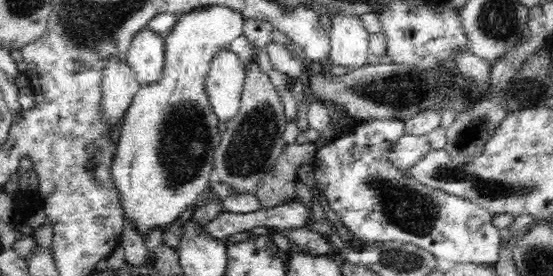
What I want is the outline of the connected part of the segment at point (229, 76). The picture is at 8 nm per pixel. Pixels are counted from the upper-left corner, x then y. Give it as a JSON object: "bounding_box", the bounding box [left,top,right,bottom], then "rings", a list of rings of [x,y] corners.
{"bounding_box":[205,48,245,123],"rings":[[[228,48],[216,52],[205,76],[205,96],[220,121],[227,123],[238,114],[245,78],[244,64],[235,53]]]}

